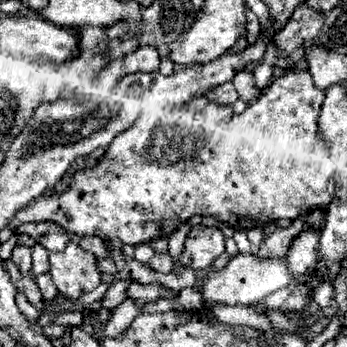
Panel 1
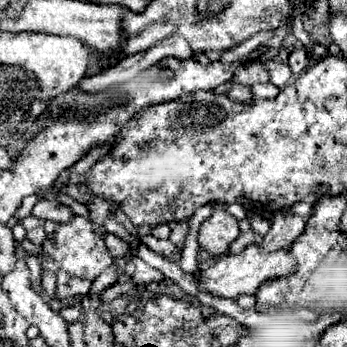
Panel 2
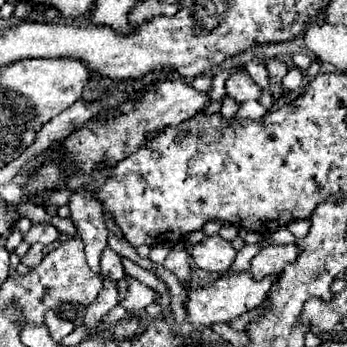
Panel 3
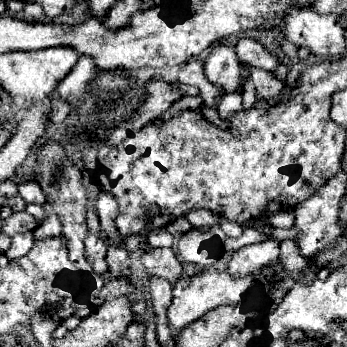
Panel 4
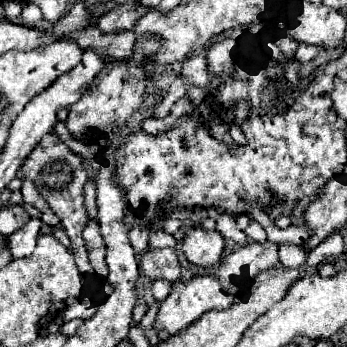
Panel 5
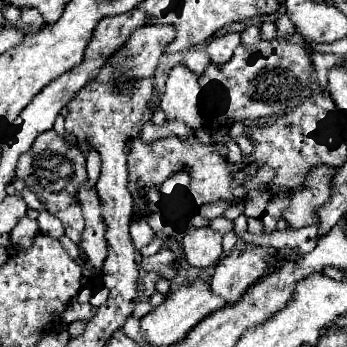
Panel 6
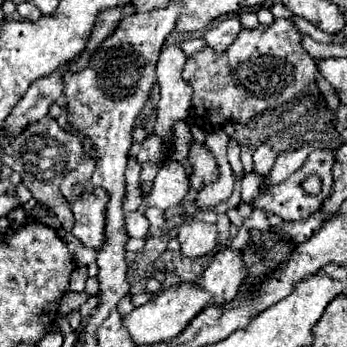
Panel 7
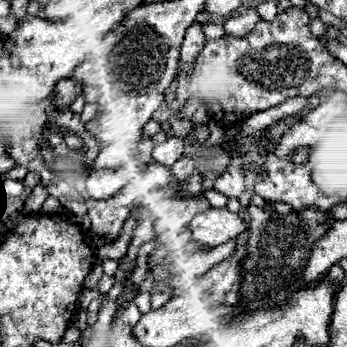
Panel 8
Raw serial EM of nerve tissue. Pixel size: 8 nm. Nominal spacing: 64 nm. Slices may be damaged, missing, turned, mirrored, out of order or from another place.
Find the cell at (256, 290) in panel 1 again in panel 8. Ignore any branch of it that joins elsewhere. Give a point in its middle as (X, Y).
(184, 317)

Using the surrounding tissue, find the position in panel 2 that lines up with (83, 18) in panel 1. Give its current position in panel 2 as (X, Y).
(115, 3)

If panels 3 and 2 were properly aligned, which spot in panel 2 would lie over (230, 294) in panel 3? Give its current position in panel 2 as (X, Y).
(233, 273)

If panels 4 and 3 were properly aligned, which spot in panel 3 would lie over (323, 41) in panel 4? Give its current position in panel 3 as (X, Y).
(340, 48)

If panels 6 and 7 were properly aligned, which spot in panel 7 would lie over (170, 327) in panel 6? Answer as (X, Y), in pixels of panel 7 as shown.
(163, 319)

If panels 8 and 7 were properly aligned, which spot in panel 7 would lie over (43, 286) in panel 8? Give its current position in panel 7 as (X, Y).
(26, 288)

